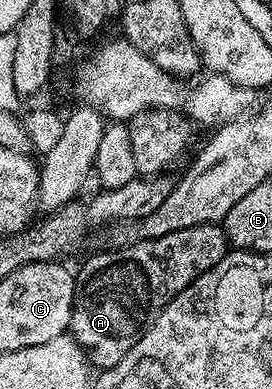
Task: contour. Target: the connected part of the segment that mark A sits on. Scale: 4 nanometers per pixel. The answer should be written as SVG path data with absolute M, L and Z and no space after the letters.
M218 223L188 227L180 231L172 231L168 235L138 239L133 243L135 245L126 245L123 249L114 249L111 253L98 253L95 257L88 258L87 261L83 263L82 270L77 270L74 279L74 302L72 303L72 319L70 320L69 332L72 334L74 342L79 345L79 347L82 348L82 352L86 354L86 360L98 371L116 367L116 363L120 363L120 359L124 359L124 355L127 351L138 342L138 338L141 337L142 332L154 322L158 312L176 295L180 295L180 291L184 291L184 287L188 287L188 283L192 283L200 275L204 275L204 271L216 267L216 263L220 263L220 259L224 259L228 252L226 234L223 233L221 224Z

